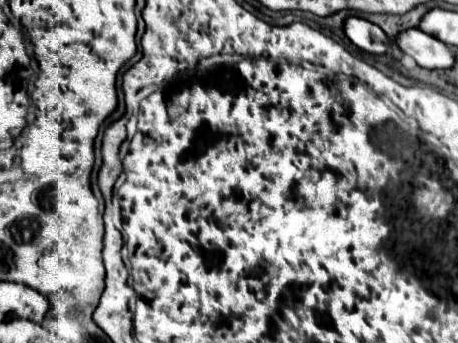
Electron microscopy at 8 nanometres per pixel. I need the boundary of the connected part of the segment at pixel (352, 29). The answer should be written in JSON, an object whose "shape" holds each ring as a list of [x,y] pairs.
{"shape":[[[359,17],[345,19],[343,31],[351,39],[353,45],[357,45],[359,49],[363,49],[367,53],[381,55],[387,49],[387,35],[377,25],[369,23],[365,19],[359,19]]]}

